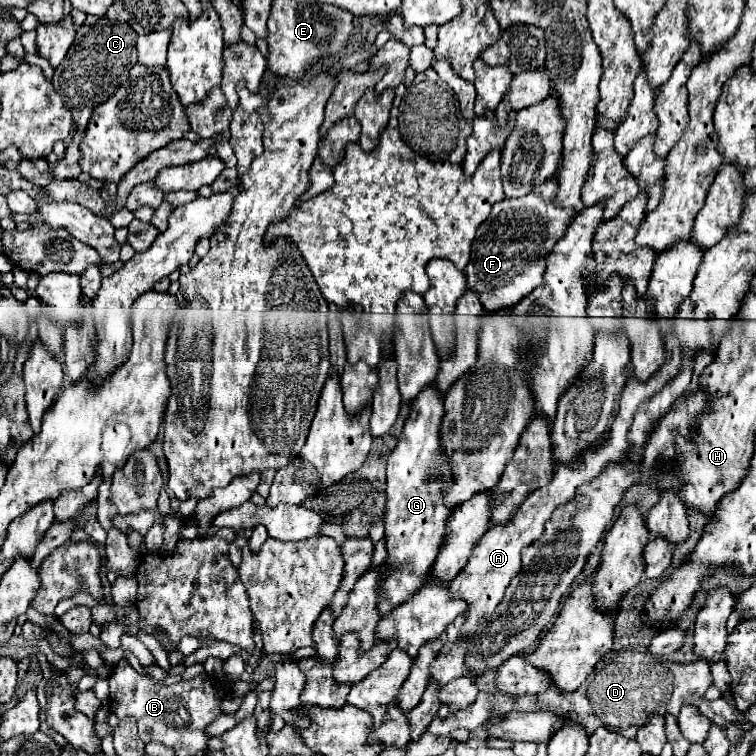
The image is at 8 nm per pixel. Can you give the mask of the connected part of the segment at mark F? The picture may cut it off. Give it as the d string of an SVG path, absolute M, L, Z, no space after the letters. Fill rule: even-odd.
M558 174L554 180L542 184L534 194L522 198L504 198L492 206L488 220L484 220L472 242L472 258L464 268L466 282L480 294L486 312L512 308L528 296L544 280L546 256L574 218L574 208L560 208L556 204Z

